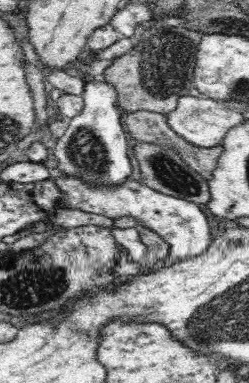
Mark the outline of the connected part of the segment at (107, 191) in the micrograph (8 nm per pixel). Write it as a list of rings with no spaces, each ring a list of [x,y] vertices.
[[[53,170],[49,179],[54,182],[60,194],[64,195],[66,201],[62,201],[62,208],[97,213],[113,221],[117,218],[132,217],[139,226],[146,227],[165,239],[169,245],[169,255],[180,261],[202,255],[208,250],[212,241],[209,222],[198,205],[159,193],[132,178],[126,178],[121,184],[115,186],[96,186],[96,184],[92,186],[76,176],[66,176],[66,174]]]

